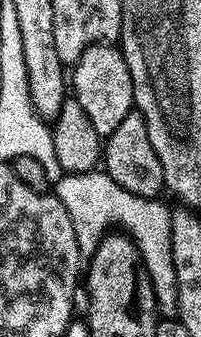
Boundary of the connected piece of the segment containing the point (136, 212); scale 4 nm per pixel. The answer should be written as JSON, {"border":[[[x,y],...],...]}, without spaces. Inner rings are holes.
{"border":[[[104,170],[62,175],[61,179],[56,181],[55,195],[63,202],[71,218],[71,226],[75,226],[75,242],[82,257],[92,258],[106,233],[120,230],[133,241],[137,253],[141,256],[142,265],[153,283],[153,297],[157,300],[158,309],[165,314],[176,313],[177,279],[171,250],[171,212],[168,207],[165,209],[160,204],[160,199],[136,196],[123,190],[123,186],[116,184]]]}

